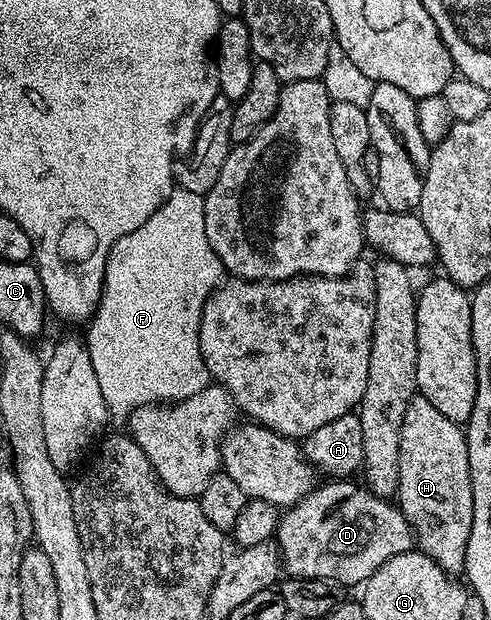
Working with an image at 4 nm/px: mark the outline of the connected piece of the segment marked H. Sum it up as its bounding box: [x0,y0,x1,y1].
[398,393,474,576]

